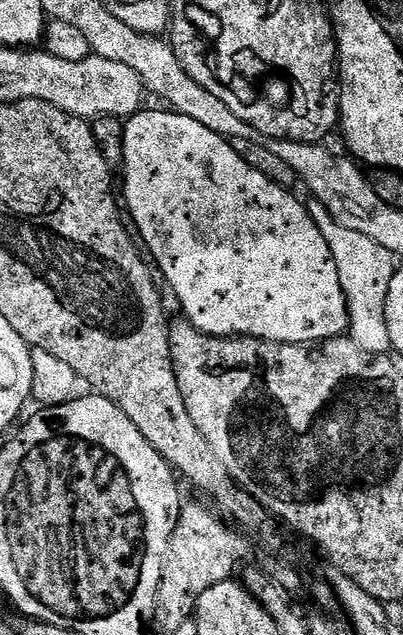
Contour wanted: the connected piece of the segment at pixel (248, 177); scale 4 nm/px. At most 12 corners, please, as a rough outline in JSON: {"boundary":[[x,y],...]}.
{"boundary":[[174,110],[123,125],[122,199],[206,336],[348,331],[294,191]]}

